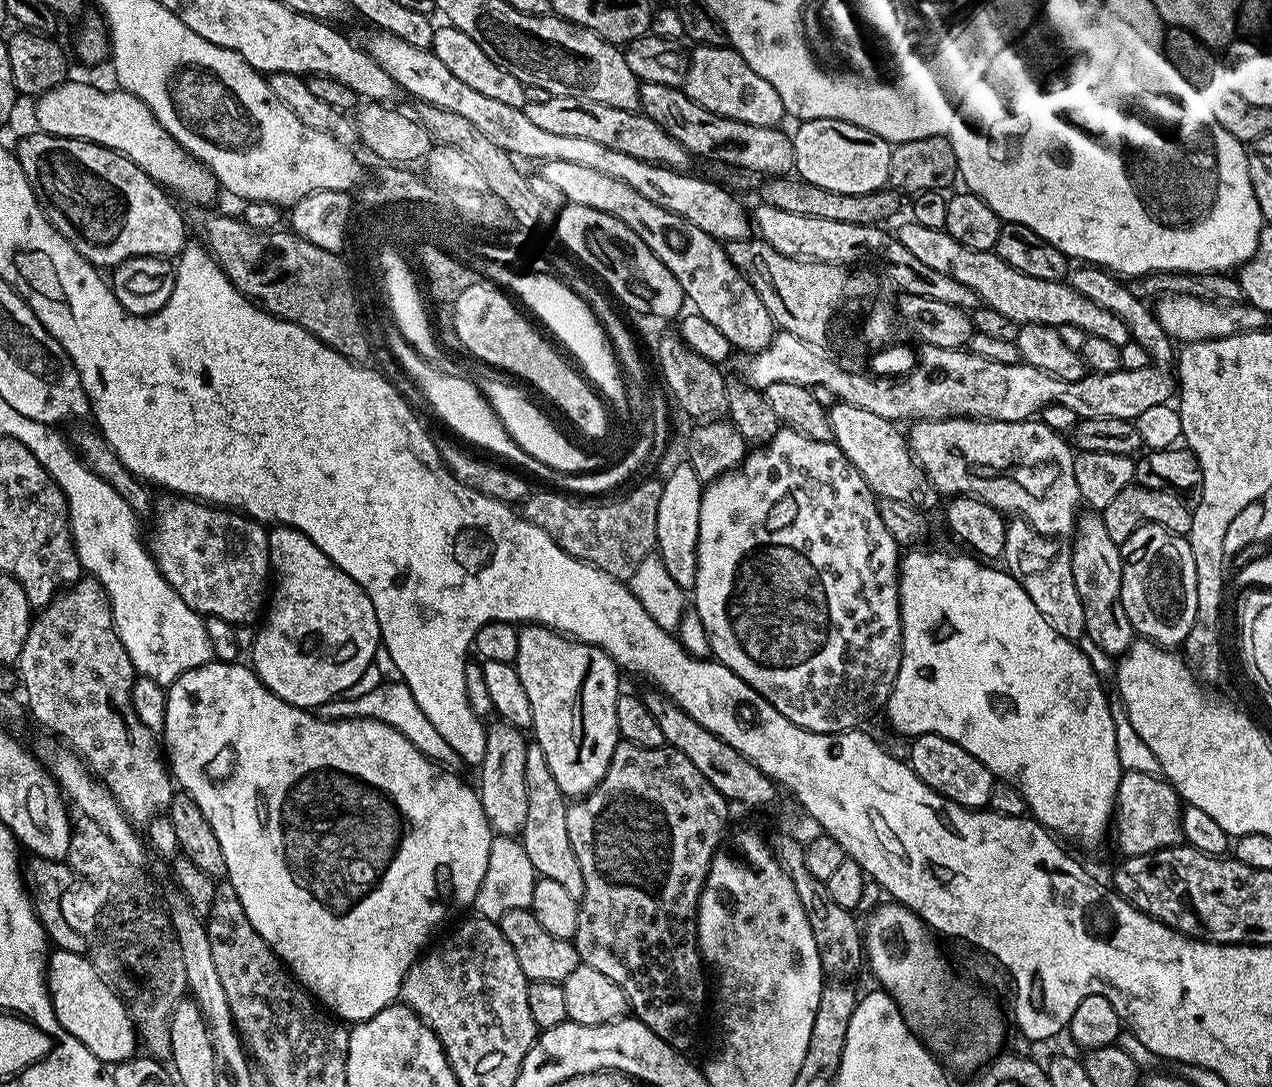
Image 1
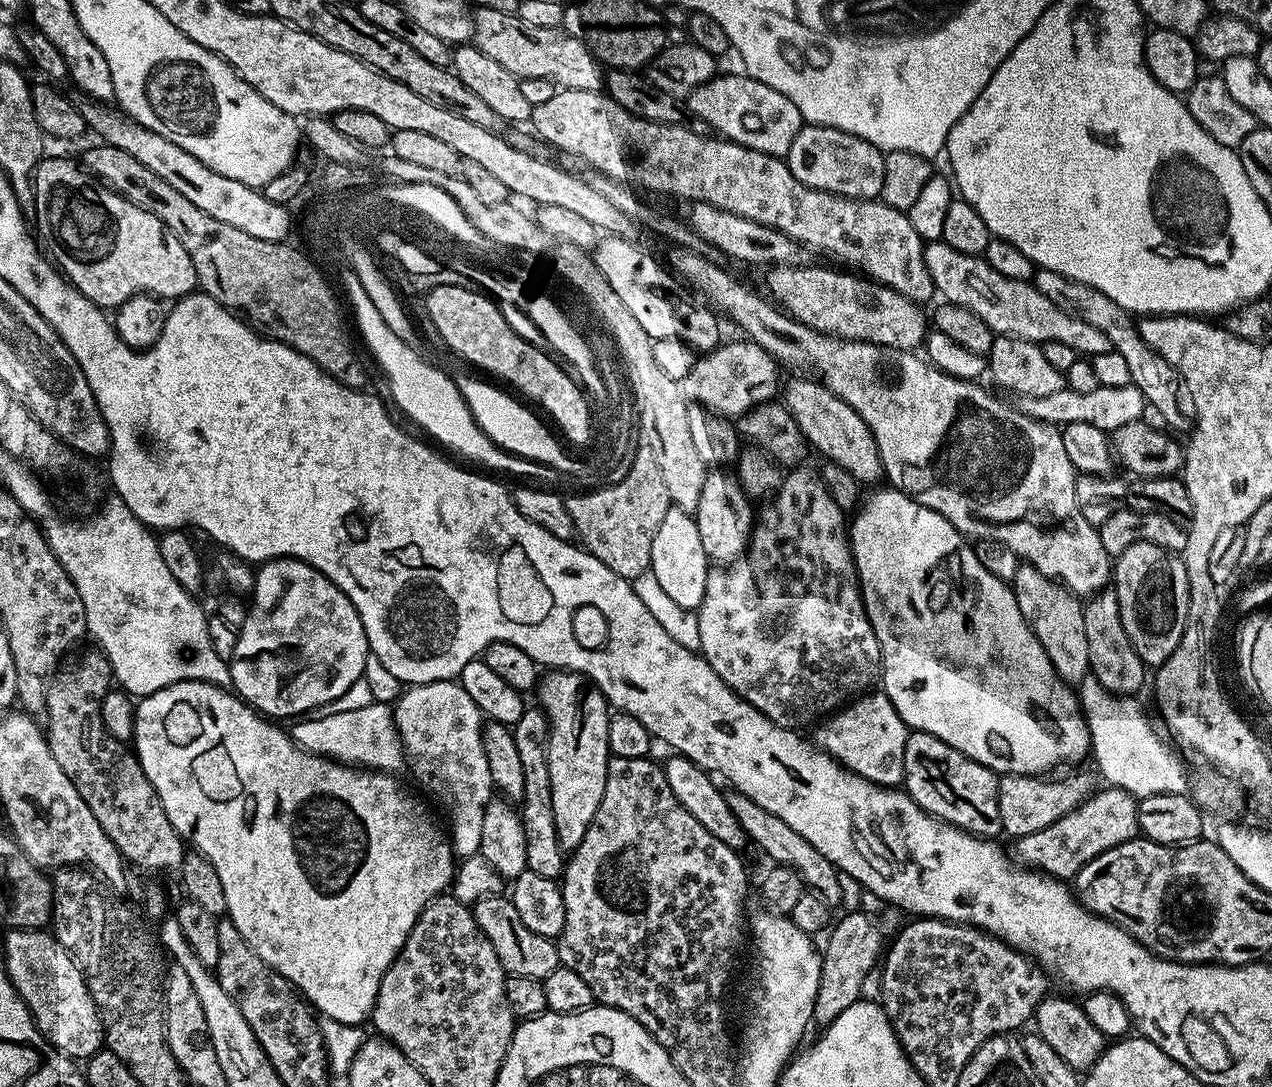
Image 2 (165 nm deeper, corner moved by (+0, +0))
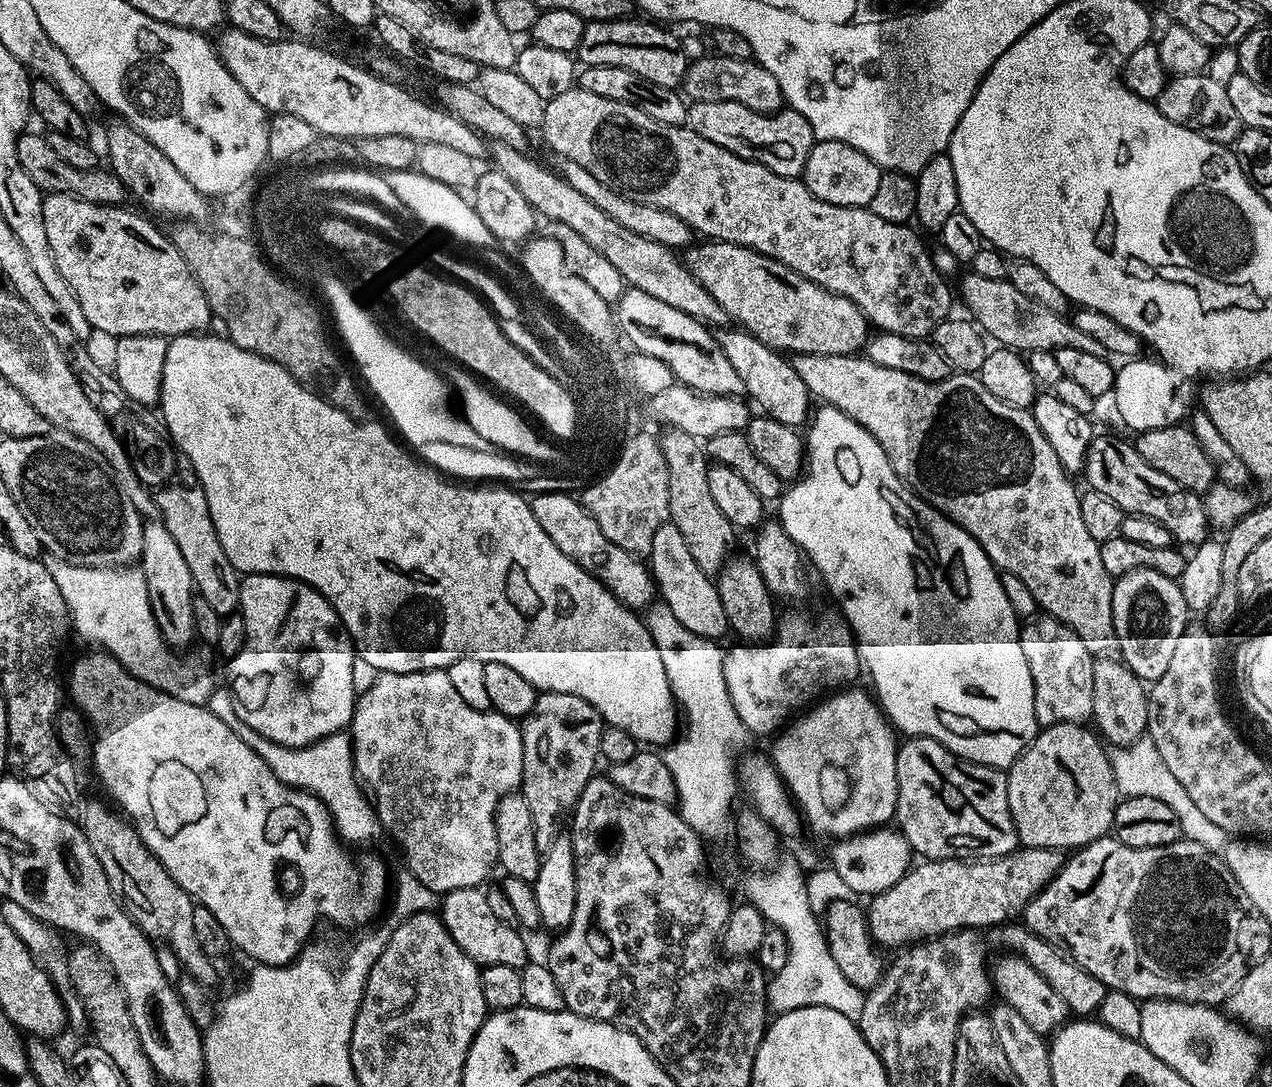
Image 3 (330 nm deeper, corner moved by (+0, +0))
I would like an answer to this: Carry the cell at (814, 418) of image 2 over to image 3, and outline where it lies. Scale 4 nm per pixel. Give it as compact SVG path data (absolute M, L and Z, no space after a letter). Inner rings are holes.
M720 330L715 333L716 341L720 343L720 349L726 356L726 362L730 362L730 366L734 366L734 370L738 372L738 378L742 378L744 392L756 399L756 404L760 407L757 409L765 416L774 418L791 428L799 429L809 419L814 398L806 390L806 382L802 382L802 378L798 378L791 359L766 347L746 331L724 331L728 330Z

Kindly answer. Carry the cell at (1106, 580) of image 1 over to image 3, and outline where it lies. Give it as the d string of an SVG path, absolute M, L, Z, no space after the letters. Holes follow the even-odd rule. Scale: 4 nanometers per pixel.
M1100 658L1094 666L1094 706L1092 720L1097 733L1109 745L1125 748L1141 739L1148 730L1148 688L1138 679L1123 660Z

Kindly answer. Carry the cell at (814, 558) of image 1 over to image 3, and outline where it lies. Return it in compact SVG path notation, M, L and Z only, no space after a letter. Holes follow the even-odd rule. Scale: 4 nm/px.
M804 616L783 617L774 638L767 642L736 642L725 654L722 667L726 690L730 690L730 702L734 702L734 710L738 710L738 718L742 718L749 733L764 736L783 729L801 710L851 685L862 672L852 629L843 619L835 619L815 624Z

